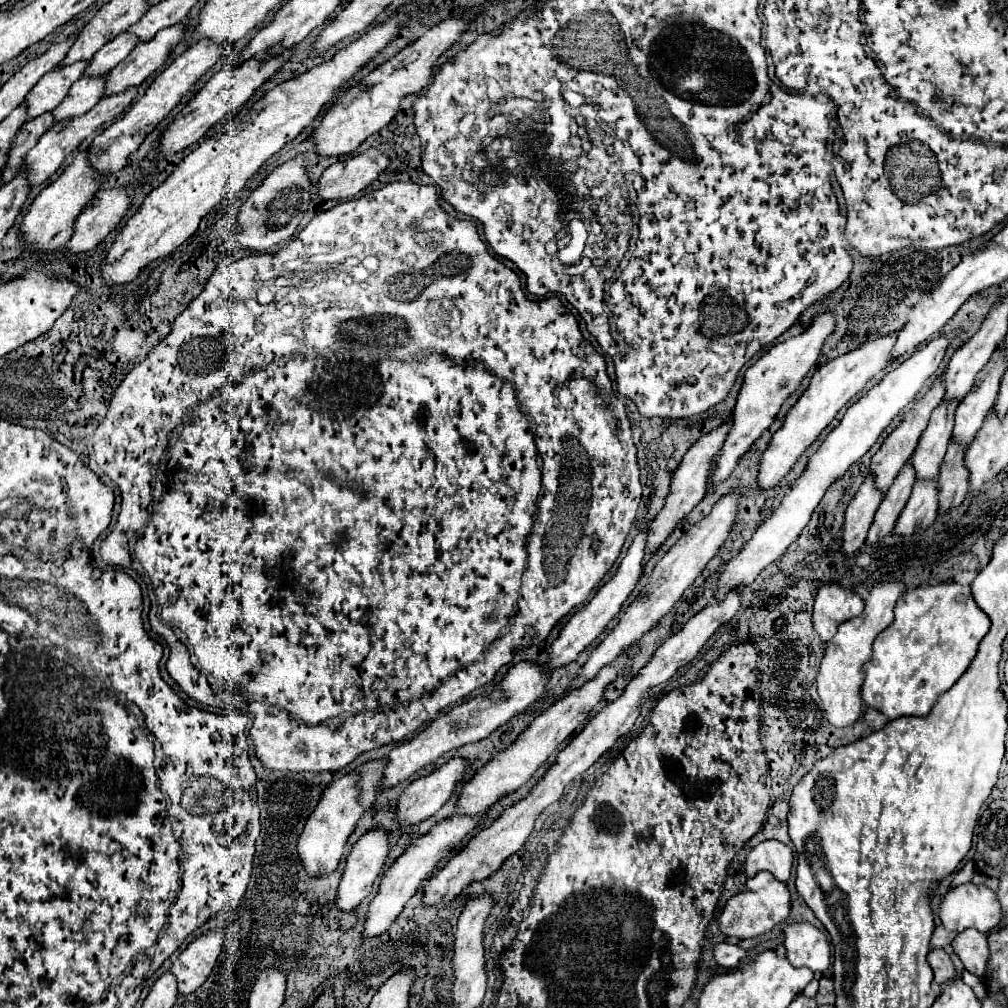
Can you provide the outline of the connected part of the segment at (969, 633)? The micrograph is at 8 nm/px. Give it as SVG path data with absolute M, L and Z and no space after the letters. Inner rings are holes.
M938 583L928 587L908 589L896 603L894 623L874 639L872 657L864 667L864 683L860 687L864 707L884 713L888 719L902 715L926 715L936 703L936 697L950 689L960 675L968 669L976 655L976 647L982 635L990 629L990 619L972 599L970 585L960 583Z

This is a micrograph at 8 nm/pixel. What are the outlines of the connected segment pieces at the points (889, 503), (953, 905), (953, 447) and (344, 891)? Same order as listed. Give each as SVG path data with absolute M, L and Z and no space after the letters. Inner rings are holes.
M908 461L902 467L902 471L896 475L892 487L888 489L884 501L880 503L880 507L876 511L874 523L872 523L872 527L868 531L868 539L866 539L868 545L876 545L884 535L888 535L894 529L904 505L910 499L910 491L914 487L914 483L916 483L914 467L910 467L910 461Z
M966 883L950 889L940 905L942 925L954 933L962 933L968 927L980 933L992 931L1002 917L996 893L986 885Z
M954 441L948 445L942 469L940 469L940 513L958 507L968 493L968 475L964 465L966 447L958 447Z
M372 829L352 845L344 875L338 883L338 895L334 899L338 911L354 911L372 891L372 883L380 875L388 851L390 843L384 829Z

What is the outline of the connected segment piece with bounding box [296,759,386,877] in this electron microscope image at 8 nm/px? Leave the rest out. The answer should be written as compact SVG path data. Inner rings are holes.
M386 759L364 763L362 767L354 769L352 773L336 779L324 791L320 803L316 805L316 809L308 817L304 831L298 839L298 847L296 847L298 859L300 859L306 873L310 873L312 877L318 877L318 875L328 875L338 867L338 861L340 861L342 851L344 851L344 843L350 837L350 833L354 831L356 821L364 815L364 811L370 809L370 805L374 803L374 799L380 793L376 783L382 777L384 765L386 765ZM372 767L374 767L374 771L372 771Z

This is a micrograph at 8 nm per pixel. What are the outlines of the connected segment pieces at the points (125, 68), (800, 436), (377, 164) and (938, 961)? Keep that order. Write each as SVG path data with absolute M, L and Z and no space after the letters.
M184 25L162 29L152 41L136 45L134 51L120 61L112 71L106 75L106 87L102 97L110 97L116 93L124 93L128 87L136 87L150 73L164 65L170 49L184 37Z
M894 335L882 337L882 339L874 339L870 343L864 343L862 347L848 351L844 355L840 355L838 359L828 361L826 365L818 367L810 387L802 393L802 397L796 401L796 405L786 413L782 427L772 435L772 441L768 445L768 449L760 455L760 467L758 467L758 489L766 491L776 487L784 475L792 469L792 465L796 463L796 459L820 437L820 433L832 423L832 419L836 417L836 413L852 399L856 397L866 383L882 369L886 369L888 361L890 361L890 351L894 347Z
M368 149L356 157L338 159L328 167L320 181L316 195L322 199L352 199L364 187L368 187L386 167L390 159L376 149Z
M932 949L928 953L928 963L930 963L932 971L934 971L934 981L938 985L954 979L956 971L954 971L954 965L952 965L952 961L950 961L950 957L948 957L948 953L944 949Z

